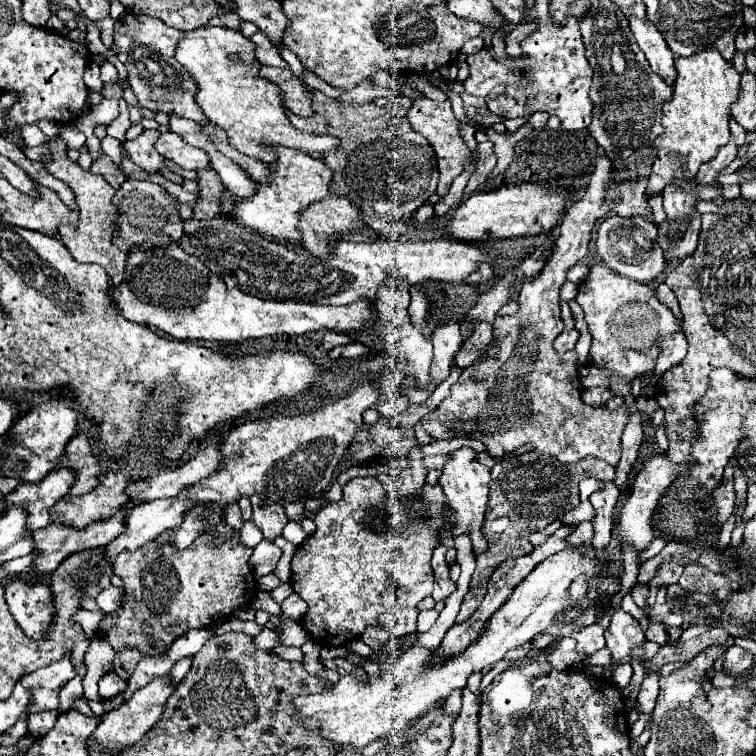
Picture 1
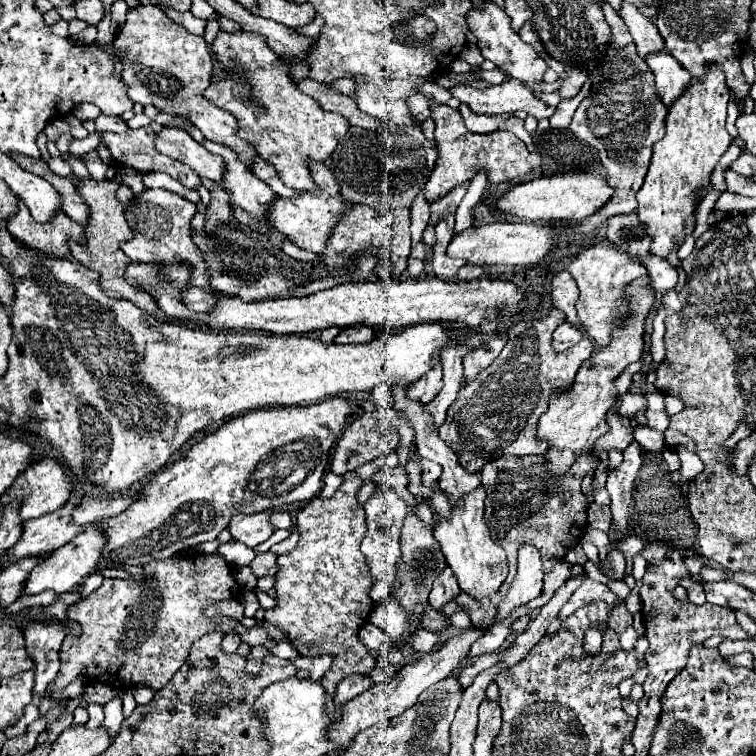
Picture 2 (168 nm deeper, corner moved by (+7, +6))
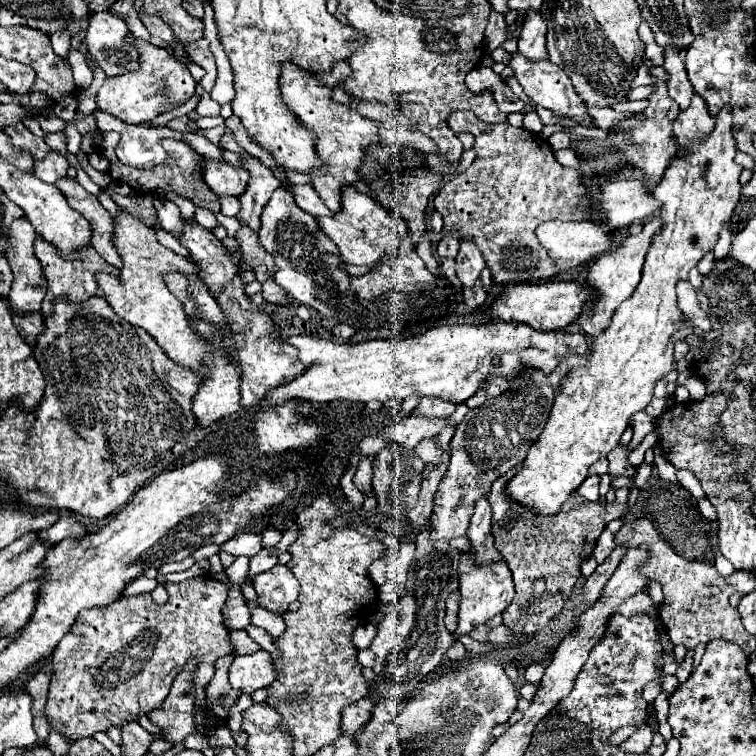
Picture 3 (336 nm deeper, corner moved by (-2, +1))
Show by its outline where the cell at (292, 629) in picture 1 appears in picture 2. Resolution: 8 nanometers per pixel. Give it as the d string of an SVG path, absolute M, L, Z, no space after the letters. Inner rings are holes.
M200 553L192 559L178 559L174 555L164 561L144 563L142 571L144 573L138 579L104 579L92 595L78 601L72 611L68 611L68 619L82 625L82 635L78 639L64 637L60 649L62 667L58 673L60 677L54 681L54 689L66 687L80 673L92 681L104 681L116 687L134 687L144 683L152 689L160 689L186 661L192 643L218 629L240 633L242 641L250 647L264 645L270 639L276 643L286 641L282 629L268 621L246 629L238 619L226 615L204 615L206 607L238 599L242 593L242 585L236 583L232 567L222 555Z

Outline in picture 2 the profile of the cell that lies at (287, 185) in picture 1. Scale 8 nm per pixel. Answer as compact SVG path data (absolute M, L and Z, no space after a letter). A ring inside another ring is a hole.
M310 159L308 163L318 189L298 193L298 197L274 197L274 203L266 211L266 219L274 229L278 229L278 233L288 237L296 247L320 253L326 245L330 231L334 229L334 223L338 221L338 215L346 209L346 201L340 197L340 187L332 171L324 163L314 163Z

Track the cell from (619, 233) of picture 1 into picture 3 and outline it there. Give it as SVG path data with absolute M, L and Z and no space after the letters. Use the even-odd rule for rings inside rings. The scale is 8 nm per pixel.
M679 282L677 286L677 298L679 298L679 308L683 314L703 332L711 332L711 320L707 314L701 310L701 304L697 300L697 292L689 282Z

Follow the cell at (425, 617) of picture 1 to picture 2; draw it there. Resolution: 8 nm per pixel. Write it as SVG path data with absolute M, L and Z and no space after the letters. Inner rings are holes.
M456 611L454 615L448 617L450 625L456 627L456 629L468 629L470 627L470 617L464 613L464 611Z

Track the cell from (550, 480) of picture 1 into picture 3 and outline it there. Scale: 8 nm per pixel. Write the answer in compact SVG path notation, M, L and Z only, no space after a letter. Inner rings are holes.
M519 466L515 470L509 470L503 478L499 478L499 482L495 482L491 492L487 494L487 500L493 508L495 548L503 554L503 560L511 568L513 580L515 580L515 598L509 604L509 608L503 612L503 622L517 634L533 634L563 610L565 602L569 600L581 576L579 566L583 558L591 556L593 546L599 534L605 530L605 526L611 520L619 520L629 514L629 508L627 508L629 488L621 488L613 504L589 502L581 496L571 494L565 504L565 510L557 512L555 516L547 516L547 520L541 520L541 524L535 524L533 522L535 516L529 510L505 498L507 480L517 470ZM539 578L545 580L543 596L539 596L539 600L531 600L533 584Z

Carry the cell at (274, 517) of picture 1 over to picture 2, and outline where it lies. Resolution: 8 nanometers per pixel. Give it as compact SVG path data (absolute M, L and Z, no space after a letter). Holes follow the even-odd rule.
M258 511L254 515L234 515L230 519L232 539L242 541L248 547L256 547L264 543L272 535L274 527L270 523L270 511Z

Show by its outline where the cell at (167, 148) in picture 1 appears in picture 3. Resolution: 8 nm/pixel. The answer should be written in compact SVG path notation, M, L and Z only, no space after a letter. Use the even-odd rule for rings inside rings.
M203 158L203 180L219 198L223 196L239 198L239 192L247 188L247 170L227 162Z

